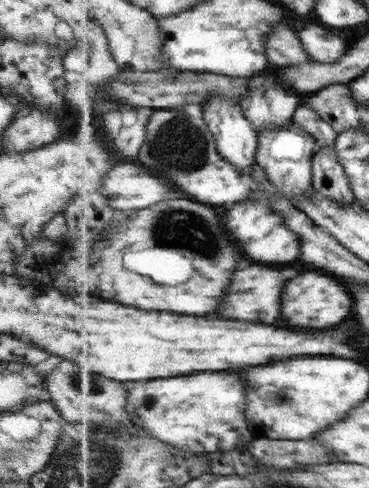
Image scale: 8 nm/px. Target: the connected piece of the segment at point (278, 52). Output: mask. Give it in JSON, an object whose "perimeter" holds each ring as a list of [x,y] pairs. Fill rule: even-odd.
{"perimeter":[[[282,24],[280,29],[272,29],[272,35],[266,43],[267,55],[272,67],[277,68],[278,65],[278,68],[281,68],[313,61],[298,37],[298,33],[282,27]]]}

